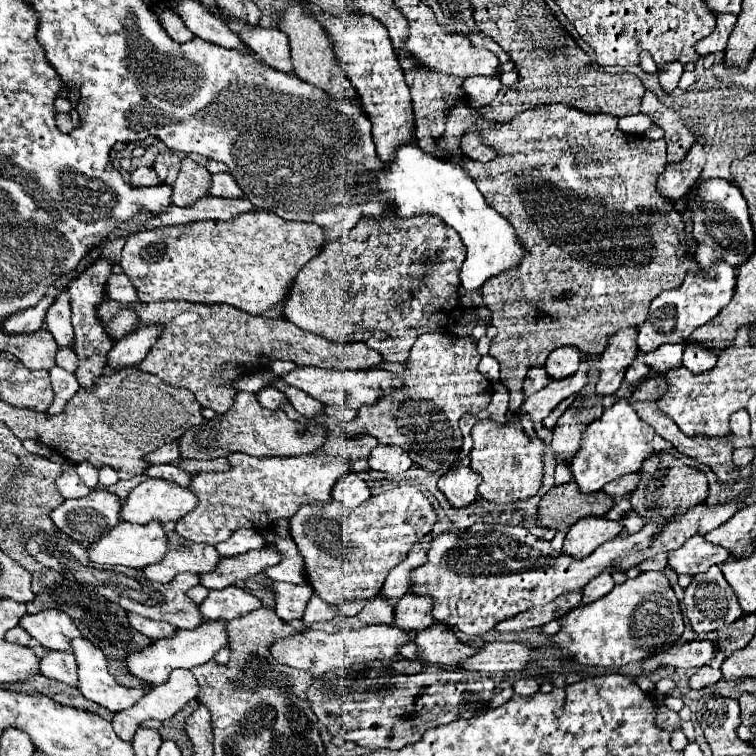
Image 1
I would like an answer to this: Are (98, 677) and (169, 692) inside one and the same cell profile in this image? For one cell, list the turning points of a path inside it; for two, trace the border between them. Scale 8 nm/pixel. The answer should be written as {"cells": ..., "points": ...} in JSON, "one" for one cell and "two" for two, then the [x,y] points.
{"cells":"two","points":[[115,714],[125,711],[126,709],[129,709],[132,706],[134,706],[145,695],[146,689]]}

